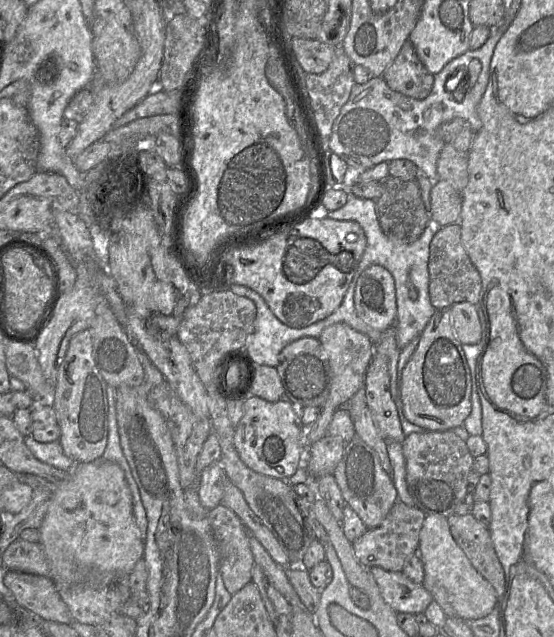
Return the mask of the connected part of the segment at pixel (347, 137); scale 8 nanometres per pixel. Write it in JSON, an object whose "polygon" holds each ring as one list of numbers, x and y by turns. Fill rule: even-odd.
{"polygon":[[502,21,492,28,490,37,481,48,469,49,445,65,434,75,433,88,426,99,417,100,393,91,383,77,373,77,365,84,355,84,349,100,333,123,328,140,329,150,359,172,382,162,408,159,426,177,432,181,439,180,437,161,446,142,439,137,438,128,455,118,464,119,474,136,482,128,476,109,488,85,494,49,509,26,509,23]]}

